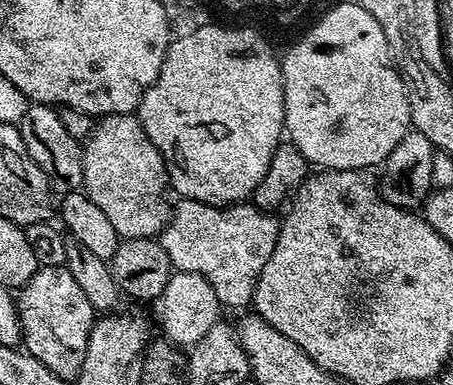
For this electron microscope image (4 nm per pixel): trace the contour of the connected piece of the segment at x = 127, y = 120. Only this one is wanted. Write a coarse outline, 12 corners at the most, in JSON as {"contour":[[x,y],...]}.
{"contour":[[134,113],[82,145],[82,184],[119,238],[168,220],[166,165]]}

